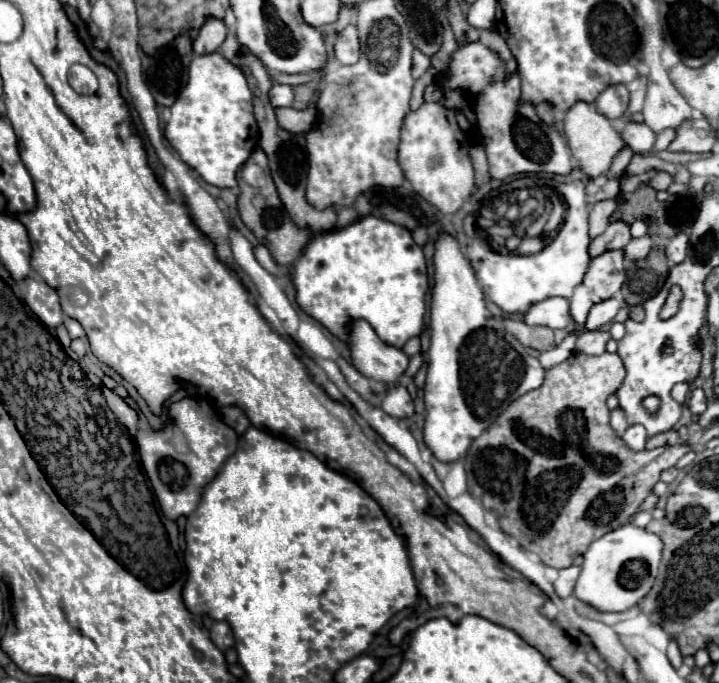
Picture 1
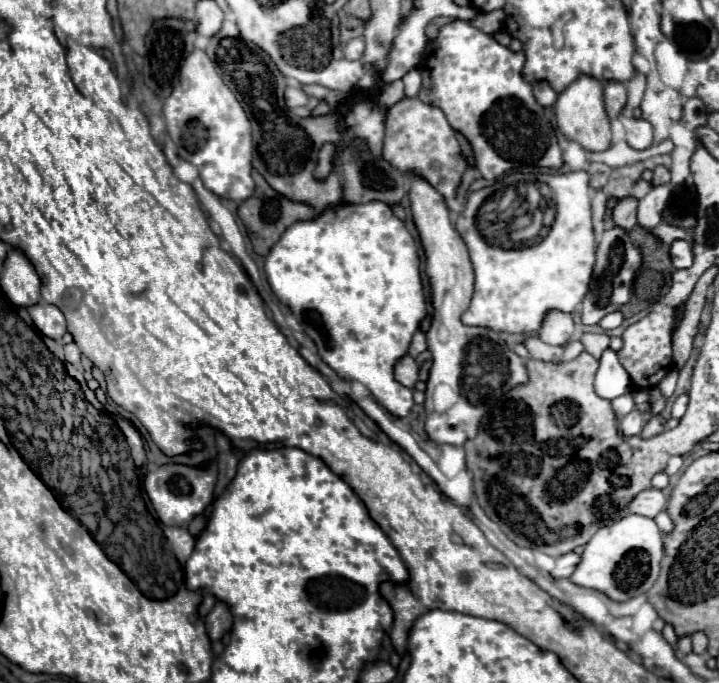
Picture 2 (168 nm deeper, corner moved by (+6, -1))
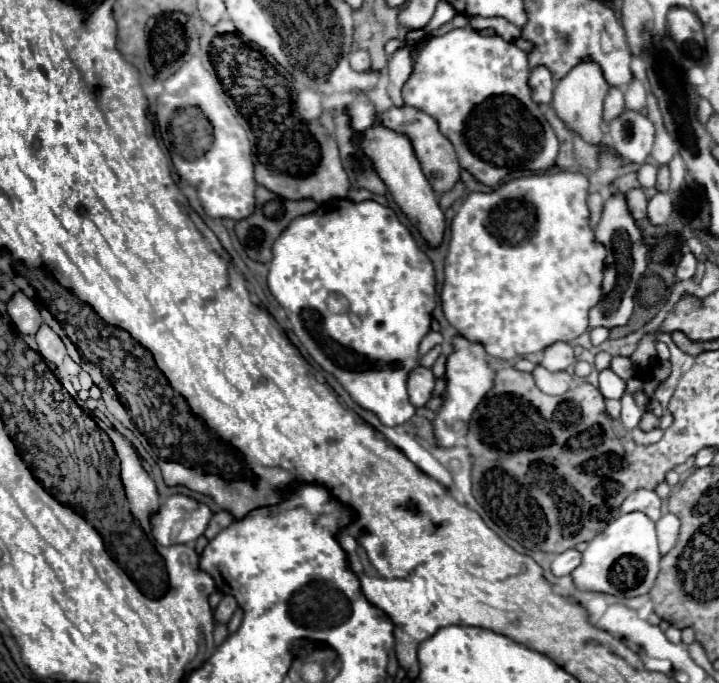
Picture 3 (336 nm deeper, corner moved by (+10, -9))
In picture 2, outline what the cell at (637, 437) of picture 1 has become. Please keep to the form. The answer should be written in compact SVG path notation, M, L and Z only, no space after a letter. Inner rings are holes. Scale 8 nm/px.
M632 410L622 422L620 422L620 428L624 432L624 436L638 436L644 428L644 420L640 416L638 410Z

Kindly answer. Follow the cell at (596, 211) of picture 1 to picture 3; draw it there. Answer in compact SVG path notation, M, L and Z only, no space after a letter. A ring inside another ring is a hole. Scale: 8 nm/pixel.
M590 194L588 196L588 208L590 208L590 224L598 224L600 222L600 216L602 216L602 206L604 206L604 200L600 194Z

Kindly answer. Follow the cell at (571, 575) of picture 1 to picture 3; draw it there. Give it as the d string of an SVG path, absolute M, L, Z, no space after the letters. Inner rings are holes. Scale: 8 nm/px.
M570 548L570 550L562 552L562 554L558 554L554 558L554 562L552 562L554 576L566 576L566 574L570 574L580 564L580 560L582 560L582 554L576 548Z

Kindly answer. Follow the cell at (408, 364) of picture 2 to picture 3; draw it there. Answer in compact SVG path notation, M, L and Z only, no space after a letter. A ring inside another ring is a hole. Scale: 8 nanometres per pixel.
M418 366L418 370L414 370L414 374L410 374L410 382L408 382L408 394L410 394L410 402L416 408L424 408L434 392L434 372L430 368Z

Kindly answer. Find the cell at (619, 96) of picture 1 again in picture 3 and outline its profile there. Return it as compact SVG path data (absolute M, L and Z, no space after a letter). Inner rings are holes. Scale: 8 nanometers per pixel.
M610 88L608 96L604 100L604 120L610 122L624 110L624 92L620 88Z

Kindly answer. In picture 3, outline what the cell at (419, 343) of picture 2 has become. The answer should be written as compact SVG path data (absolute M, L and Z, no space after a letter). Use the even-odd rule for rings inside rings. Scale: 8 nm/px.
M430 332L430 334L422 340L422 344L420 344L420 354L430 352L436 344L442 344L442 334L440 334L440 332Z

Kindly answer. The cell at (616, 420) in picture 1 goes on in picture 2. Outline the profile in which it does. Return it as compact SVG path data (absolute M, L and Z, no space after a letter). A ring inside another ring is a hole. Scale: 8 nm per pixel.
M624 394L624 396L614 398L614 400L612 400L612 410L614 410L616 418L622 420L628 412L634 410L634 400L632 400L632 396L630 396L630 394Z

